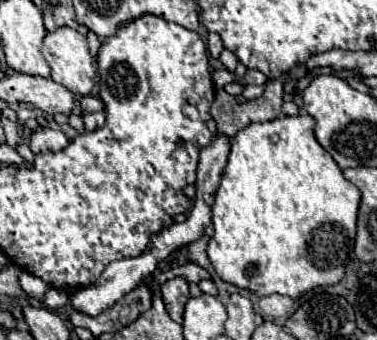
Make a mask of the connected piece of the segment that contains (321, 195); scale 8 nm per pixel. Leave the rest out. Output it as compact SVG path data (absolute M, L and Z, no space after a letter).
M299 114L299 116L281 116L275 118L271 122L257 122L257 124L249 124L247 128L239 130L239 134L233 136L231 140L231 154L227 160L227 166L223 170L221 176L221 184L219 190L215 194L215 202L213 202L213 230L215 234L209 240L207 246L207 254L209 260L217 272L217 276L233 286L245 288L249 292L255 292L257 296L271 296L271 294L281 294L281 296L289 296L289 298L301 298L303 294L319 288L319 286L333 286L337 282L343 280L345 276L345 264L349 262L349 250L351 250L351 236L357 232L357 210L359 210L359 202L361 202L361 194L359 188L355 184L351 184L349 180L343 178L339 166L335 164L335 160L331 158L331 154L327 154L319 142L315 140L313 134L313 126L315 120L309 114Z

